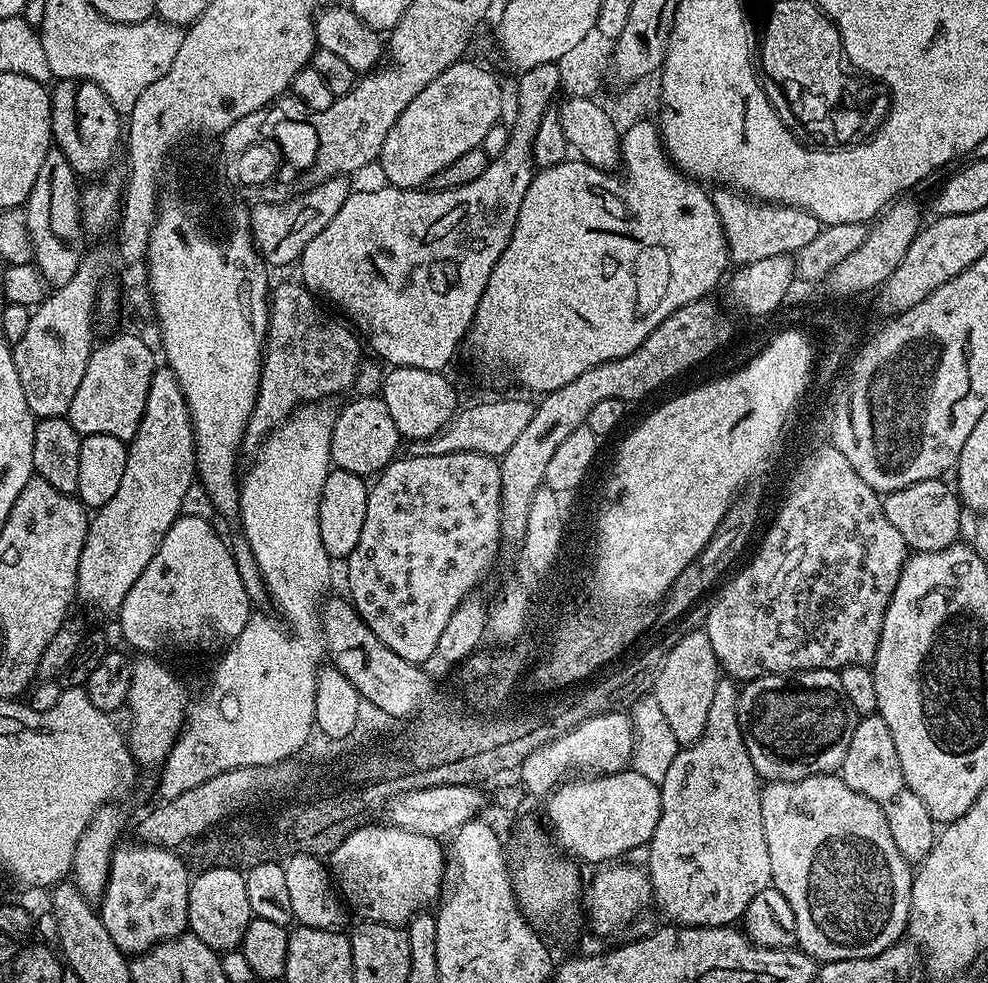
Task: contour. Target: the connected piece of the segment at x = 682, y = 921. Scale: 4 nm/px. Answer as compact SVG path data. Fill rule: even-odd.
M721 678L714 686L714 698L706 714L706 726L693 744L683 745L677 751L666 778L660 780L662 814L651 840L646 845L648 864L646 871L652 879L652 895L655 903L669 916L669 921L690 928L723 928L732 926L772 883L770 874L770 850L766 842L766 830L762 822L760 789L762 781L750 762L750 750L742 738L742 726L738 726L737 681Z

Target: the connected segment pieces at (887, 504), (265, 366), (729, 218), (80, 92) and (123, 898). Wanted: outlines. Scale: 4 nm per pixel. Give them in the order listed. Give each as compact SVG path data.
M943 479L914 482L897 492L889 492L883 497L884 513L898 534L907 542L909 549L916 552L933 552L949 548L960 540L959 514L962 501L957 489Z
M293 280L277 288L275 285L270 292L268 335L264 338L258 394L244 431L245 449L259 449L269 432L300 405L324 402L327 396L351 389L362 367L361 337L343 319L335 320L303 283Z
M727 186L713 187L710 195L714 210L718 210L718 218L722 222L728 255L736 266L758 262L762 258L792 256L814 242L822 227L817 216L792 204L765 202Z
M56 80L51 89L52 139L55 147L66 154L77 177L96 178L112 164L116 147L122 144L122 116L114 110L110 98L89 80Z
M121 843L113 852L108 884L98 901L102 926L125 954L149 952L156 944L185 935L188 928L190 871L181 853L161 844L135 843Z

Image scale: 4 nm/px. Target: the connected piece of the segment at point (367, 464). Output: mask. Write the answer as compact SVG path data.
M360 394L357 397L344 409L339 409L336 415L330 438L330 454L335 467L350 470L350 474L372 478L397 459L399 452L396 451L400 448L402 437L398 426L394 426L394 418L390 418L390 410L386 410L383 395Z

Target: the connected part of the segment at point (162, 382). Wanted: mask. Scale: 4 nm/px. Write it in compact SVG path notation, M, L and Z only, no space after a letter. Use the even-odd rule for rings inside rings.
M167 366L157 367L154 378L150 382L150 394L146 394L146 410L142 414L142 422L134 434L134 438L127 441L127 446L128 457L126 458L126 471L122 474L122 482L118 485L114 498L110 498L110 502L106 502L106 506L95 509L94 515L91 517L88 533L86 534L86 542L82 546L82 558L78 558L78 578L76 579L76 595L79 603L89 604L92 608L101 608L104 612L112 613L120 609L126 594L130 594L130 586L134 586L134 582L138 582L138 574L142 574L142 570L146 570L150 558L154 558L158 546L162 546L162 538L166 538L166 530L170 530L172 523L185 511L184 499L187 498L192 484L194 488L194 481L197 479L196 439L192 433L192 416L188 413L188 403L182 394L178 378L172 373L171 368Z

